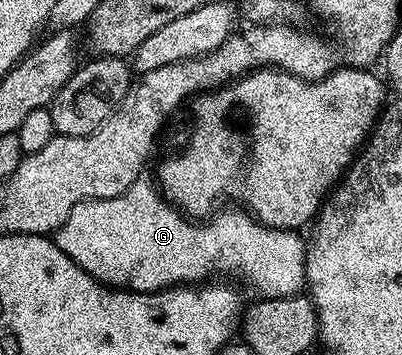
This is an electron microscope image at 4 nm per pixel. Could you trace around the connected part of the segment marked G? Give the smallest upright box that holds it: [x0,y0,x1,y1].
[55,176,307,298]

